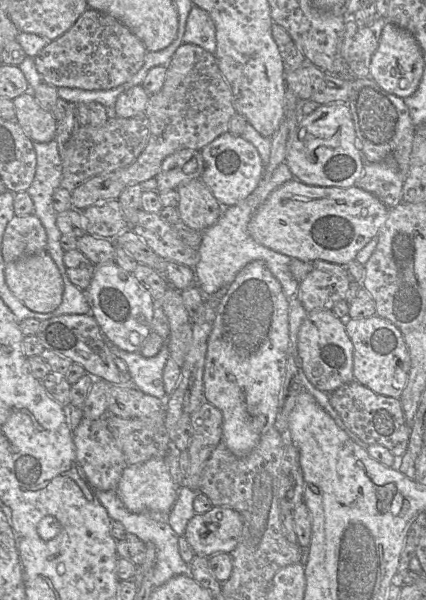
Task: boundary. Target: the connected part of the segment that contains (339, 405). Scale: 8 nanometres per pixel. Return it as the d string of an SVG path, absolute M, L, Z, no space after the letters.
M355 380L328 394L331 406L361 441L368 445L385 446L395 457L404 455L410 426L406 423L400 399L377 394Z

